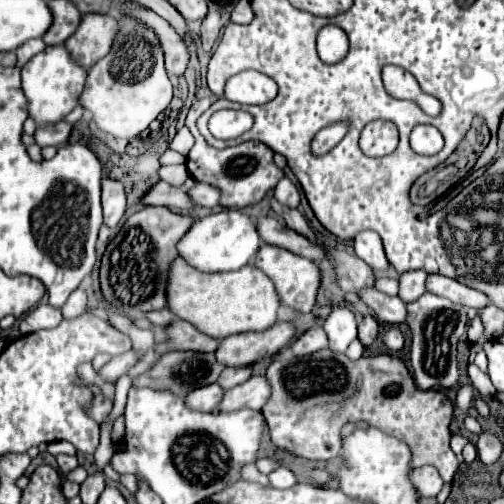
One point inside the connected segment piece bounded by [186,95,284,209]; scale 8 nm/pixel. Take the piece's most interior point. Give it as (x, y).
(246, 173)

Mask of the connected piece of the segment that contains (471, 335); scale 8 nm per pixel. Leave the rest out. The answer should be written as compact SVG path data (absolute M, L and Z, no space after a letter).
M476 315L476 317L468 323L468 341L470 341L470 343L474 343L474 341L482 335L482 331L484 331L484 325L482 325L480 317Z

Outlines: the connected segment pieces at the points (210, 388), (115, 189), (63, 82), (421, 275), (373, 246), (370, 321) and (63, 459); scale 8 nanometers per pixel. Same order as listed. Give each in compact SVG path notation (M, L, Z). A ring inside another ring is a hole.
M216 383L194 389L186 395L186 407L194 407L196 411L216 411L222 401L222 393L224 391Z
M102 179L102 209L104 209L104 223L108 227L116 227L126 211L126 195L120 181Z
M46 47L42 53L34 55L22 69L22 91L28 101L28 115L34 119L36 127L62 121L78 105L84 81L86 71L70 59L66 47Z
M406 271L406 273L402 273L400 275L400 293L398 293L398 297L406 303L418 299L422 293L426 293L424 281L426 281L426 271Z
M362 231L354 239L354 253L366 261L374 271L386 271L390 267L380 237L374 231Z
M366 315L358 325L358 339L362 341L362 345L370 345L374 343L376 337L378 337L378 321L372 315Z
M56 455L56 461L58 461L62 477L66 477L70 471L74 471L78 467L78 459L75 455Z

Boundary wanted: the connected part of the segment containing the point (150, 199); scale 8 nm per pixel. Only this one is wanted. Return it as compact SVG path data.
M158 181L154 183L144 197L140 199L142 205L146 207L154 207L154 205L162 205L168 209L184 209L184 211L196 211L198 205L190 199L190 195L186 193L184 187L174 187L166 181Z

